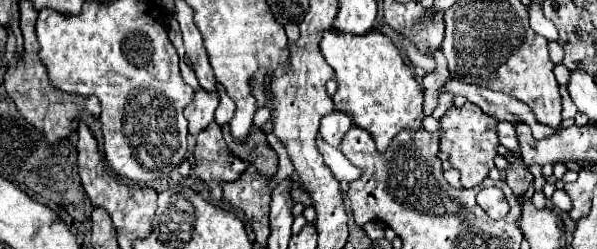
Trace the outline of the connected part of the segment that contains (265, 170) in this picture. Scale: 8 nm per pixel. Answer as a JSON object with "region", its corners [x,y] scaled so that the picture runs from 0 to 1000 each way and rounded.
{"region":[[[374,502],[374,558],[384,590],[387,614],[394,614],[400,639],[410,639],[410,655],[427,663],[430,687],[444,711],[457,711],[457,695],[464,687],[464,622],[461,606],[451,590],[444,534],[437,534],[430,510],[424,510],[420,526],[424,542],[417,542],[417,574],[400,574],[400,566],[387,566],[387,534],[384,510]]]}

